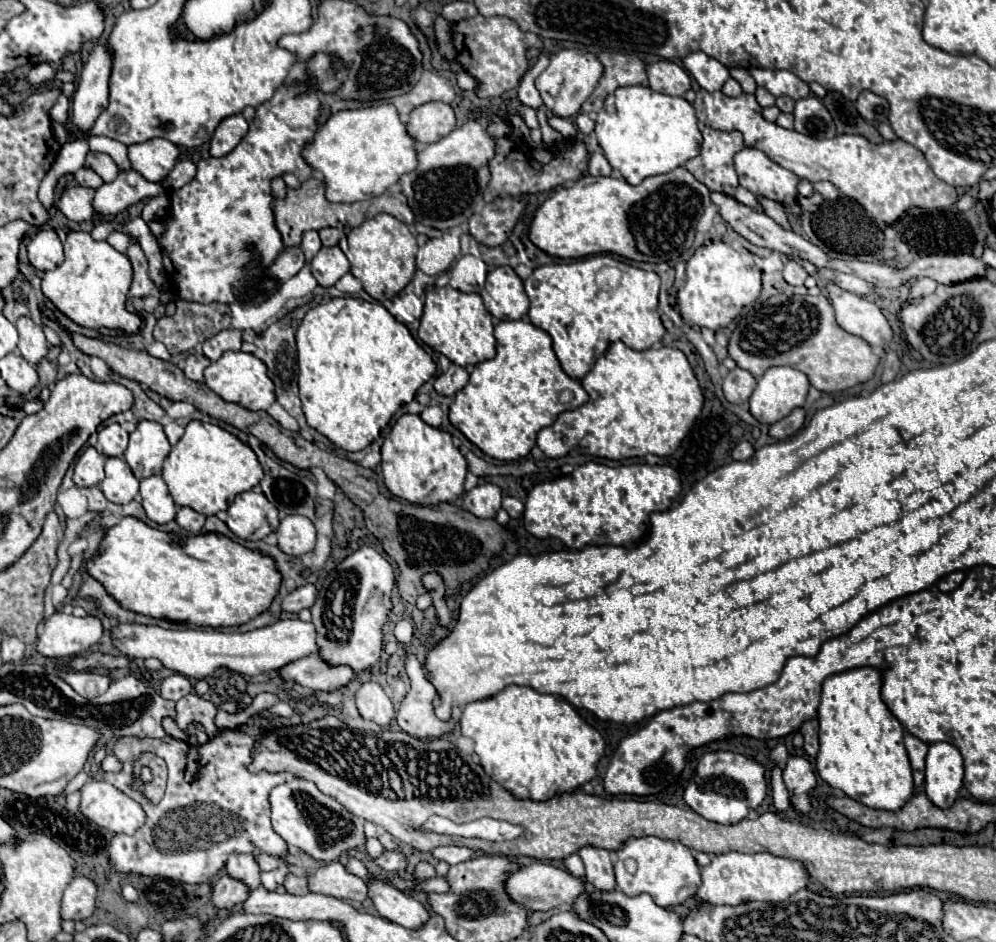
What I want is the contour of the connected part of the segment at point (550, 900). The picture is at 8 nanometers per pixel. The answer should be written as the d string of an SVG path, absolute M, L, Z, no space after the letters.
M535 862L531 866L523 866L521 870L517 870L515 874L509 876L507 892L515 902L523 904L529 910L551 910L561 904L573 904L575 898L585 892L585 884L587 884L585 878L575 878L567 870L555 868L551 864Z

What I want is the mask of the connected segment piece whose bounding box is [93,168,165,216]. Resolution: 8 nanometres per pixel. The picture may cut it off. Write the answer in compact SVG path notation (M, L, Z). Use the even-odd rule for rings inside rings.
M121 170L117 180L97 188L93 198L93 208L97 214L115 216L129 206L163 194L165 188L159 182L147 182L141 174L131 170Z

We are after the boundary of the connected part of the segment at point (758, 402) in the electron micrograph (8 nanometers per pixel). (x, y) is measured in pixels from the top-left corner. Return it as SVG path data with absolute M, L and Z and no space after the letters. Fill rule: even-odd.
M773 366L759 380L751 394L751 414L763 424L775 424L793 408L807 402L809 378L791 366Z

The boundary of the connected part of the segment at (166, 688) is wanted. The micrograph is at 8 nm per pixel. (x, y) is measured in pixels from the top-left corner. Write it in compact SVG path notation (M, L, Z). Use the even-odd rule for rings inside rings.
M171 674L161 684L161 696L173 702L177 702L179 698L183 698L183 694L189 694L189 692L191 692L191 682L181 674Z

